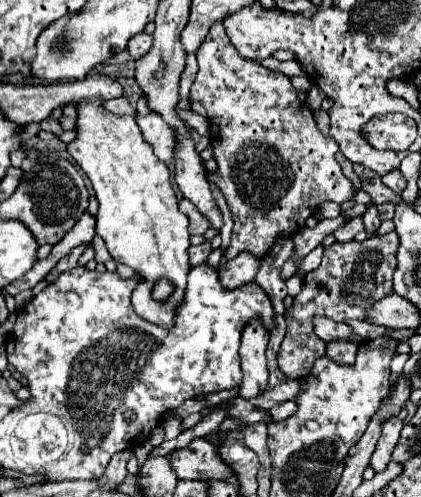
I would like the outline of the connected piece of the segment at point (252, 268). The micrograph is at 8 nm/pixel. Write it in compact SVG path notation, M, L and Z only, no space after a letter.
M242 253L220 267L220 271L218 271L220 283L226 289L236 289L236 287L242 287L246 283L252 283L256 273L258 273L258 265L260 265L260 261L254 255Z

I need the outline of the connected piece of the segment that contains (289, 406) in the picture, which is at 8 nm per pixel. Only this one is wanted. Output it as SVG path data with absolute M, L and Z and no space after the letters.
M284 401L284 403L276 405L276 407L272 407L268 413L272 415L272 421L284 421L284 419L288 419L294 411L296 411L296 403Z

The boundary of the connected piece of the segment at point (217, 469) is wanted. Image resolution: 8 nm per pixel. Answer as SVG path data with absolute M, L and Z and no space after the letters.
M194 439L188 447L172 451L168 459L178 479L208 481L208 479L228 479L234 475L216 453L216 447L204 439Z

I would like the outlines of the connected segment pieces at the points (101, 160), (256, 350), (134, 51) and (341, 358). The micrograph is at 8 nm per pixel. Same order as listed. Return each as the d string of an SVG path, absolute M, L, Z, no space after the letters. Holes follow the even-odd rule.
M92 99L92 103L76 103L76 111L76 139L68 143L66 149L90 179L100 203L96 233L106 241L114 261L130 265L134 271L144 275L144 281L138 283L132 293L134 311L142 319L168 329L172 327L174 311L180 305L190 271L188 219L178 209L170 185L170 171L164 161L156 159L152 147L142 139L134 117L106 111L100 99ZM158 277L176 283L176 291L168 303L152 299L152 283L156 283Z
M252 319L248 327L244 327L242 343L240 343L240 361L242 361L242 385L240 397L252 399L262 393L268 381L268 367L266 367L266 345L268 345L268 331L260 319Z
M140 33L140 35L136 35L136 37L130 39L130 43L128 43L128 53L132 55L132 59L140 59L142 55L148 53L150 47L152 47L152 35Z
M336 339L336 343L328 343L326 355L336 363L354 363L358 345L356 339Z

